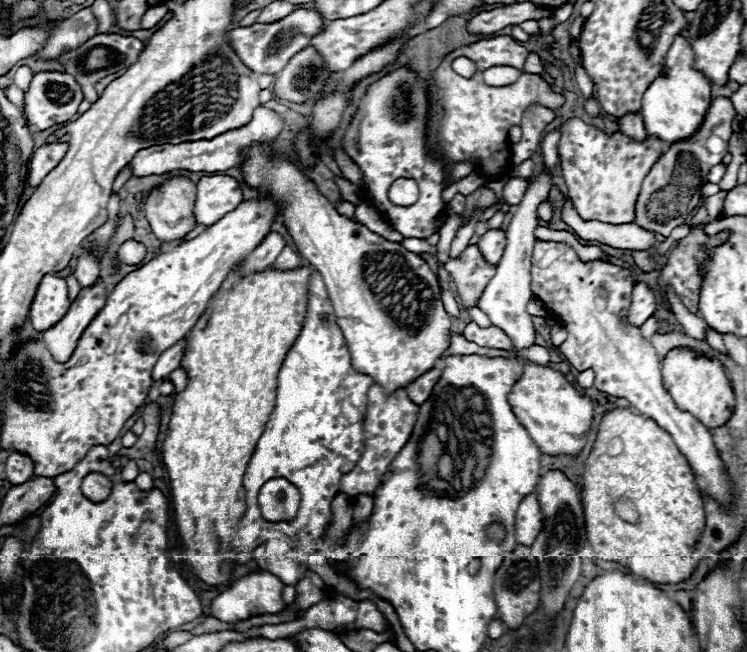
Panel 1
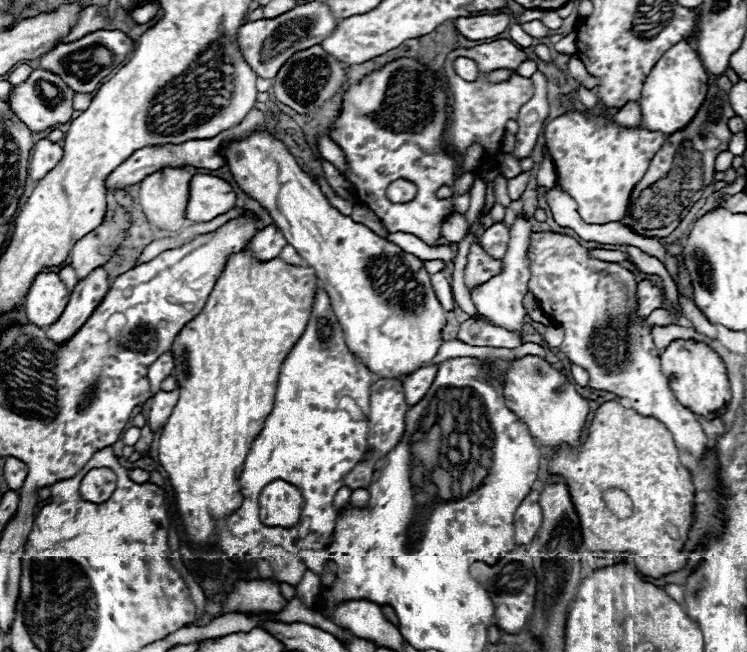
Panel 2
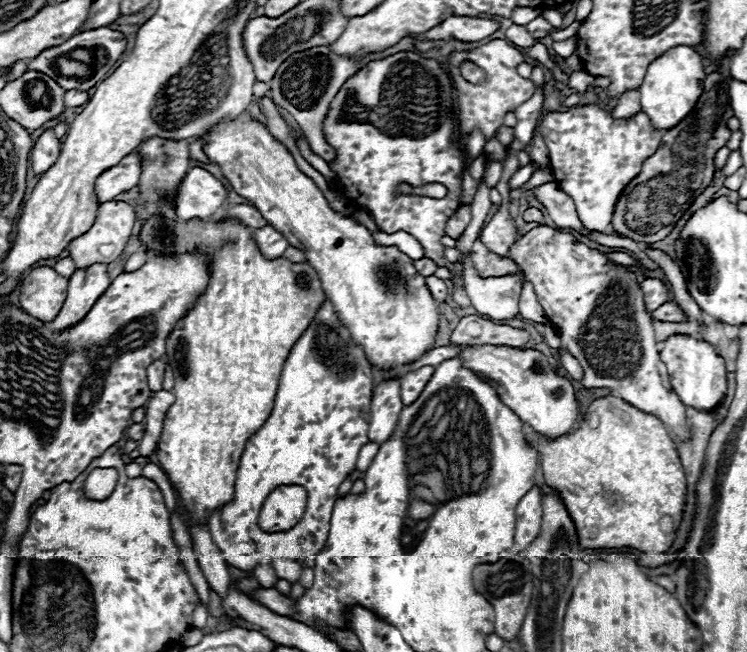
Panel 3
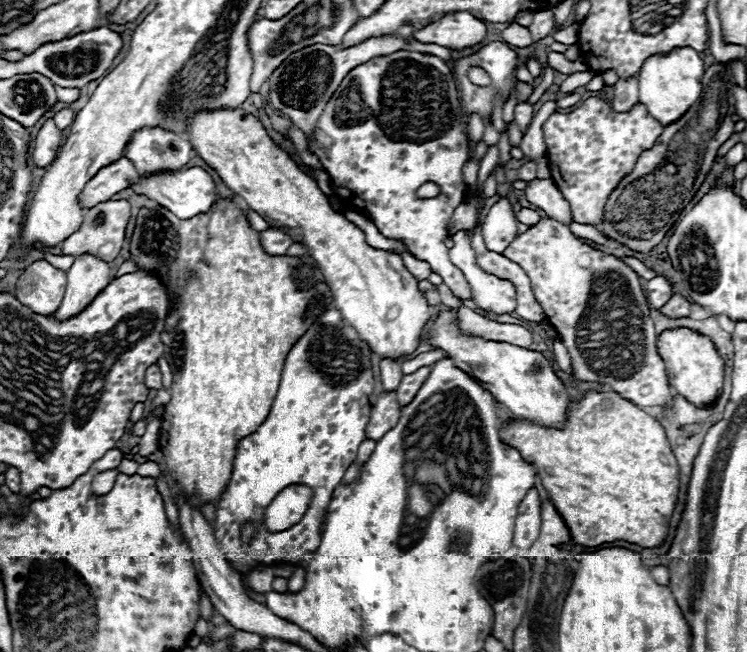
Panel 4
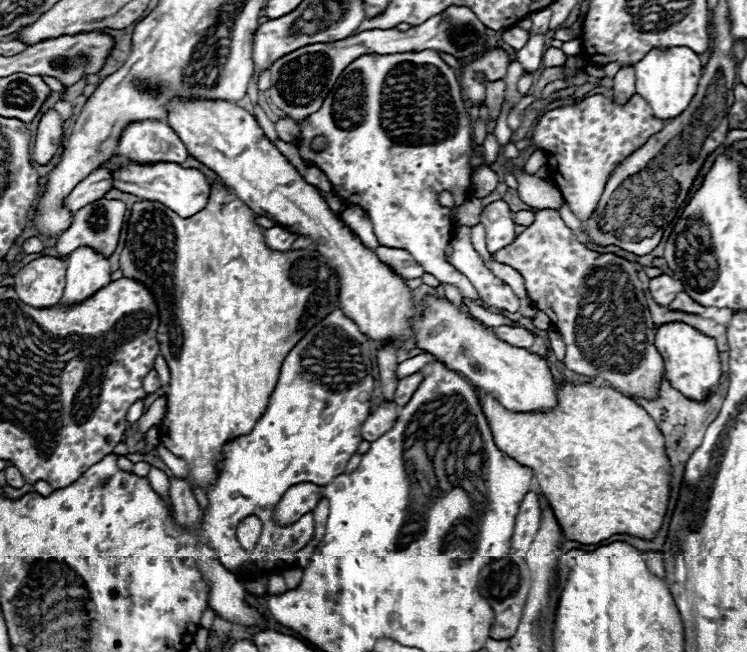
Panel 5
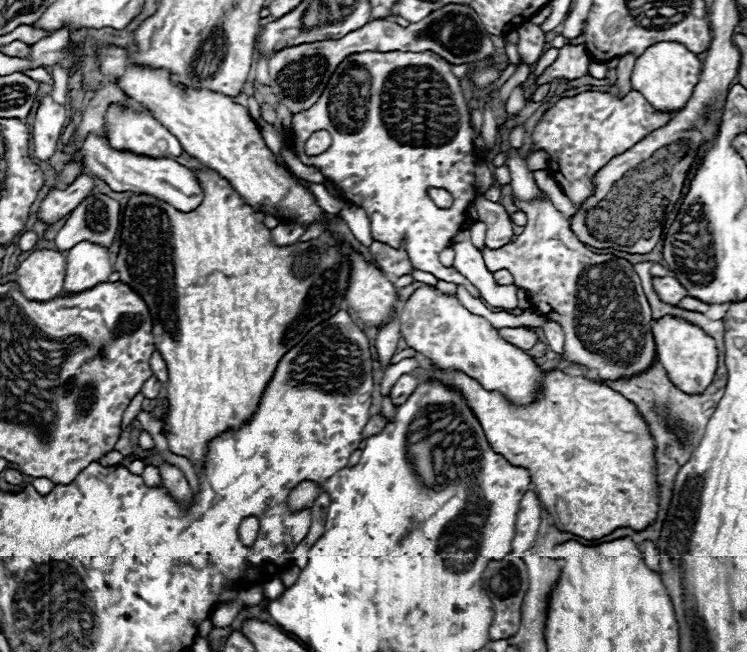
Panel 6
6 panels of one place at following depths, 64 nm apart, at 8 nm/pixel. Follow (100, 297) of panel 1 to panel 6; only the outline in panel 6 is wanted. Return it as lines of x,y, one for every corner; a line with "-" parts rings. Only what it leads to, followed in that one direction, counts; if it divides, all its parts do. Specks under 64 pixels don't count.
78,242
66,252
64,290
82,292
98,282
106,282
112,272
110,256
104,246
94,242

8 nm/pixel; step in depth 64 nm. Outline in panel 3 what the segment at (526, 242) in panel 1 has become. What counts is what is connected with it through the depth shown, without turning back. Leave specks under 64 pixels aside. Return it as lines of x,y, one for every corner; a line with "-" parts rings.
446,248
446,258
450,262
462,262
466,294
472,306
486,314
492,320
516,318
518,316
518,298
522,290
520,276
502,276
502,278
482,278
474,272
470,254
462,254
458,248

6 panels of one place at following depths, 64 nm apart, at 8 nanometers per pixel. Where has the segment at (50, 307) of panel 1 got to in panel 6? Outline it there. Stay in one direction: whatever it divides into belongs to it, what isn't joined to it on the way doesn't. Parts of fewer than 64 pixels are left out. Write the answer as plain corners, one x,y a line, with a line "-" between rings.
32,250
16,270
16,282
30,300
46,302
62,292
66,258
58,250

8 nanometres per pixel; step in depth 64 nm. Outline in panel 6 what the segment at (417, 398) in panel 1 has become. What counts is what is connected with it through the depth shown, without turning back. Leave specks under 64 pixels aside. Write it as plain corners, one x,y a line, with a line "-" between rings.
402,374
402,376
396,380
396,384
392,386
392,390
390,390
392,402
394,402
396,406
404,404
404,402
410,398
410,394
414,392
416,386
418,386
418,378
416,378
416,376
412,376
412,374

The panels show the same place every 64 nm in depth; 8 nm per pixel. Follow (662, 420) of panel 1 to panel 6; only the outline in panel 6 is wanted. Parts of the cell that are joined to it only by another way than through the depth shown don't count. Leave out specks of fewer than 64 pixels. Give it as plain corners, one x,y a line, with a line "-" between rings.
512,194
512,202
526,214
528,222
514,242
496,250
486,246
480,250
486,268
490,272
506,268
514,284
530,292
530,302
562,326
568,360
596,370
600,378
612,380
646,370
654,356
652,312
634,266
614,254
590,252
546,196
524,202

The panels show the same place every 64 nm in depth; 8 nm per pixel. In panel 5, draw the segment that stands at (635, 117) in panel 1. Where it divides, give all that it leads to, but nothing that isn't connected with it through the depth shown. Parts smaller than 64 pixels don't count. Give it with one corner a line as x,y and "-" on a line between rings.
622,66
618,74
614,76
614,100
618,104
624,104
634,92
636,92
636,78
632,66

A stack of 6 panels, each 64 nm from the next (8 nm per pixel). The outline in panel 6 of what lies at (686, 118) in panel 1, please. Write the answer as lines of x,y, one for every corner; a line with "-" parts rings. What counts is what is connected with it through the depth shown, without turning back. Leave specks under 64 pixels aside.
658,42
644,50
636,58
630,84
636,92
640,92
654,108
658,110
680,110
686,100
692,96
694,86
698,84
702,72
702,62
694,52
678,42

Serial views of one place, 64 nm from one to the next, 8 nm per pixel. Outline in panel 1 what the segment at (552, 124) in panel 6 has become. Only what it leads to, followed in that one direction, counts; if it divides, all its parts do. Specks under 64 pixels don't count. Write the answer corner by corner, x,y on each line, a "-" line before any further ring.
568,118
554,130
560,130
558,156
562,178
568,188
566,194
572,198
578,214
584,220
608,224
634,222
634,204
640,184
666,144
656,136
646,136
644,142
638,142
624,132
604,134
580,118

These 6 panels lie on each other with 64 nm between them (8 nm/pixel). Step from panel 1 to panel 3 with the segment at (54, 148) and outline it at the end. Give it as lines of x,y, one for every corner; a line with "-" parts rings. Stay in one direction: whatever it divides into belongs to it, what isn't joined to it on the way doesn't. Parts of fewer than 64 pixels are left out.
48,128
40,134
40,138
36,140
32,154
30,154
30,164
32,164
34,172
44,174
54,164
58,154
60,154
60,140
54,136
54,130

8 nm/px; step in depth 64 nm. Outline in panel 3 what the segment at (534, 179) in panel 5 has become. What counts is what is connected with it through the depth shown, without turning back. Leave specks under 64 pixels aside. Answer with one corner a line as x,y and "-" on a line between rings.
546,182
546,184
536,186
536,188
532,190
532,196
534,196
540,204
544,204
546,212
550,214
550,218
554,220
556,226
560,226
560,228
572,228
572,230
582,228
582,222
578,220
574,202
570,200
570,196
566,196
566,194
556,186
556,182

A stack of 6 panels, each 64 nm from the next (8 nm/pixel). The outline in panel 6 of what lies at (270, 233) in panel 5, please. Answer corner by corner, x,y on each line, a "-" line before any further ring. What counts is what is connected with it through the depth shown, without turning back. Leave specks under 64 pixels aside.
282,222
272,230
272,238
278,246
288,246
300,240
300,236
304,234
304,228
296,222

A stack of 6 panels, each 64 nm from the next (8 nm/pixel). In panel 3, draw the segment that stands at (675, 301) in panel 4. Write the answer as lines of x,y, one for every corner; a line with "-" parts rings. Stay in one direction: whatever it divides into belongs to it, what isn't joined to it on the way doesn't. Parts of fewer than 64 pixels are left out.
670,300
670,302
662,304
660,308
656,308
656,310
652,312
652,318
666,320
666,322
680,322
680,320
684,318
684,312
682,312
682,308
680,308
674,300

